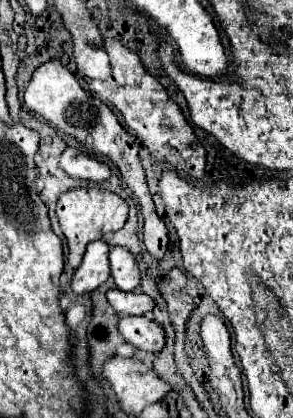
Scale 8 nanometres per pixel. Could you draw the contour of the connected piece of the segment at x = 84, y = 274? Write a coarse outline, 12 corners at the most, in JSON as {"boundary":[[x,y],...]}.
{"boundary":[[98,239],[86,249],[72,289],[90,293],[110,277],[108,243]]}

